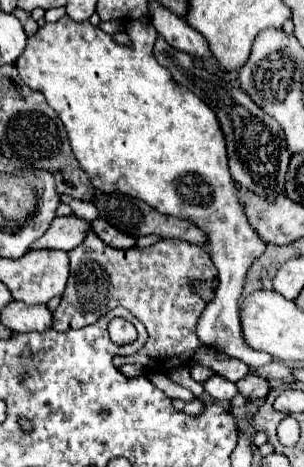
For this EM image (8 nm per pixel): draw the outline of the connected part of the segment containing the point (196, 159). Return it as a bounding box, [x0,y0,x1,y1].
[16,16,274,366]

